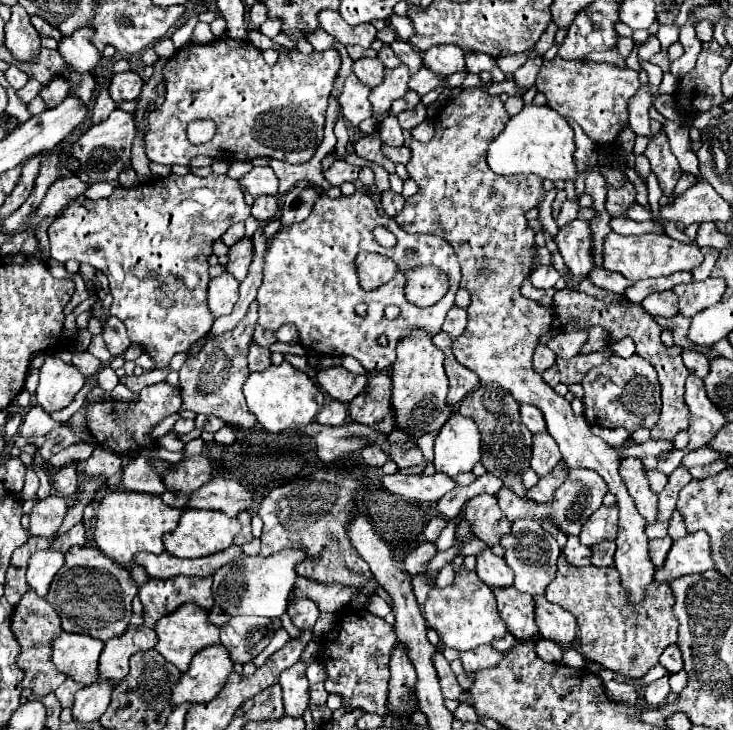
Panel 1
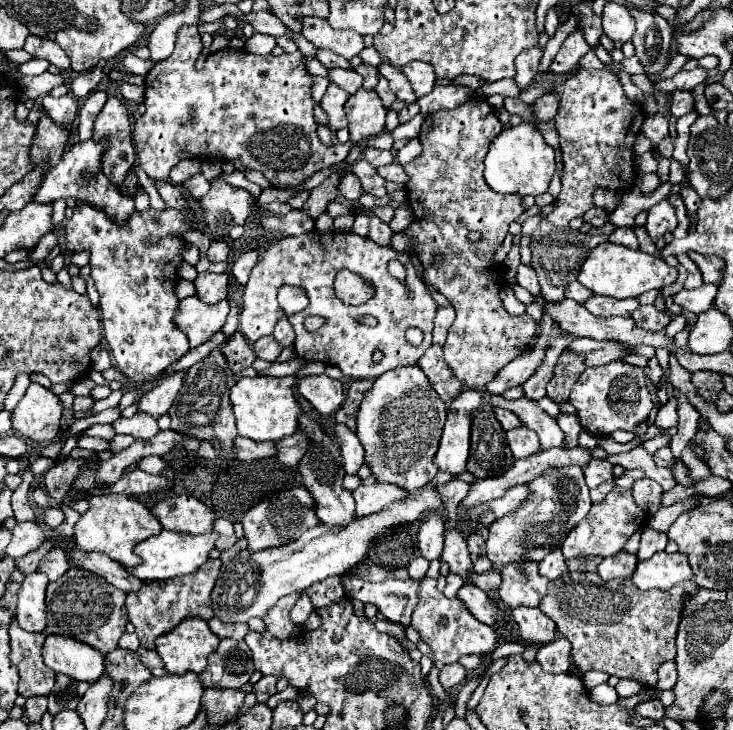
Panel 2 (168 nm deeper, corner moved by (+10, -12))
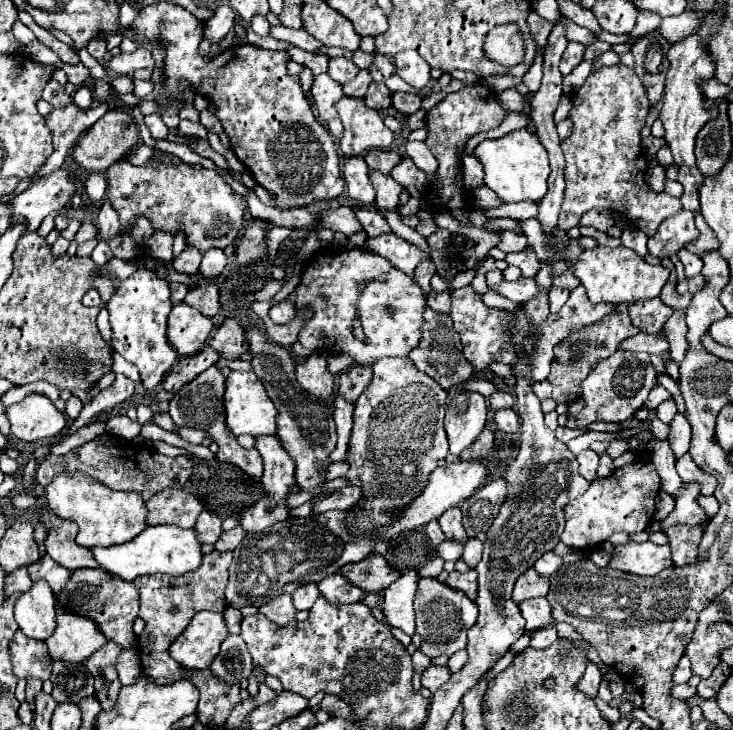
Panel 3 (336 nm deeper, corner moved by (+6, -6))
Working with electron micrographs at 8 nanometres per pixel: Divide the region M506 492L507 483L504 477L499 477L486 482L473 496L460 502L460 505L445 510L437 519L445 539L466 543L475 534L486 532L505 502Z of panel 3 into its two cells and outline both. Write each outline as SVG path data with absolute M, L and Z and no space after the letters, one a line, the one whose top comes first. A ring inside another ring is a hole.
M499 477L483 487L473 496L458 505L462 513L462 524L468 538L474 538L479 532L486 532L505 502L507 483Z
M451 506L451 508L445 510L445 513L441 514L437 522L439 522L439 526L445 534L445 539L466 543L468 536L462 524L462 513L458 506Z

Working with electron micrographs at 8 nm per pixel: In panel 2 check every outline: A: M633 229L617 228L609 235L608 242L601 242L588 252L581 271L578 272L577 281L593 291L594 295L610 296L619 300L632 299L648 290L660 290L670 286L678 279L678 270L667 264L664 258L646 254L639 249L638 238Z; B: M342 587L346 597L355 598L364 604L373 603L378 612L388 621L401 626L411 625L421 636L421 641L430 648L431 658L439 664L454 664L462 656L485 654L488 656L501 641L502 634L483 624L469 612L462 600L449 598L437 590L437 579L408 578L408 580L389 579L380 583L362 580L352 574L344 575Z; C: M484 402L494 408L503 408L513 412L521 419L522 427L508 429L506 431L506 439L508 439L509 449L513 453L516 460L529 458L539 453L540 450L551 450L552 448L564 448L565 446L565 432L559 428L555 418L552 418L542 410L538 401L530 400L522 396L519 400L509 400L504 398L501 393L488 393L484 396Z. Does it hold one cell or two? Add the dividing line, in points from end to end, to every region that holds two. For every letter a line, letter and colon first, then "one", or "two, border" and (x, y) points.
A: two, border (608, 241), (623, 245), (638, 249)
B: two, border (422, 579), (418, 589), (418, 599), (409, 620), (410, 624)
C: two, border (522, 425), (529, 427), (535, 433), (541, 449)

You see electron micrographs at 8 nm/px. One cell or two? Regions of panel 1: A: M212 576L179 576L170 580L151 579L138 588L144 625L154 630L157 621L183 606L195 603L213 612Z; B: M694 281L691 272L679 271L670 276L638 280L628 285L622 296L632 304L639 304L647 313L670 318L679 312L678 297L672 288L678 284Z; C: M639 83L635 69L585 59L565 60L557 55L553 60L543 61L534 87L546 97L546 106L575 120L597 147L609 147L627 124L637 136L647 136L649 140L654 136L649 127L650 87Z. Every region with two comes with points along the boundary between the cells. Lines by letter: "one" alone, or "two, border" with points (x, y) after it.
A: one
B: two, border (671, 290), (667, 289), (651, 293), (641, 304)
C: two, border (641, 86), (629, 101), (627, 108), (629, 123)

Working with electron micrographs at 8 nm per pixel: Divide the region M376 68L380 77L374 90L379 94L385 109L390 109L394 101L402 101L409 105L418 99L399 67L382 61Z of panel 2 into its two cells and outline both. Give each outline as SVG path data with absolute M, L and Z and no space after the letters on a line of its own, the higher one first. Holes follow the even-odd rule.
M382 61L376 68L379 75L388 80L389 87L391 87L394 96L397 96L398 101L409 105L418 99L412 87L410 87L409 80L406 79L399 67Z
M383 76L379 77L377 86L375 86L374 90L376 90L377 94L379 94L385 109L390 109L391 104L393 104L394 101L398 101L397 96L394 96L391 87L389 87L388 80L383 78Z

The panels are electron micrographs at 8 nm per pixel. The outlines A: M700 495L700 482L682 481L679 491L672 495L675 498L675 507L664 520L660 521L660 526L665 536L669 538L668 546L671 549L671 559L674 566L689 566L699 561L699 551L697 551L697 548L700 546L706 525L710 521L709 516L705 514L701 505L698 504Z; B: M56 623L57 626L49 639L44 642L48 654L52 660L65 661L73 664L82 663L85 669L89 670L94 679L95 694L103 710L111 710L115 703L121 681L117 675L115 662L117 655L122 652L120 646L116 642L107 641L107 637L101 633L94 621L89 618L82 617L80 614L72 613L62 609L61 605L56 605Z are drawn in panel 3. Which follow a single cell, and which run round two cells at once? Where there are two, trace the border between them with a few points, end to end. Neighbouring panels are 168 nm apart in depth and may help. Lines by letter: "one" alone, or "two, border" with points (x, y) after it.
A: two, border (705, 525), (688, 526), (686, 524), (676, 524), (670, 525), (663, 530)
B: two, border (108, 641), (91, 653), (82, 663)

